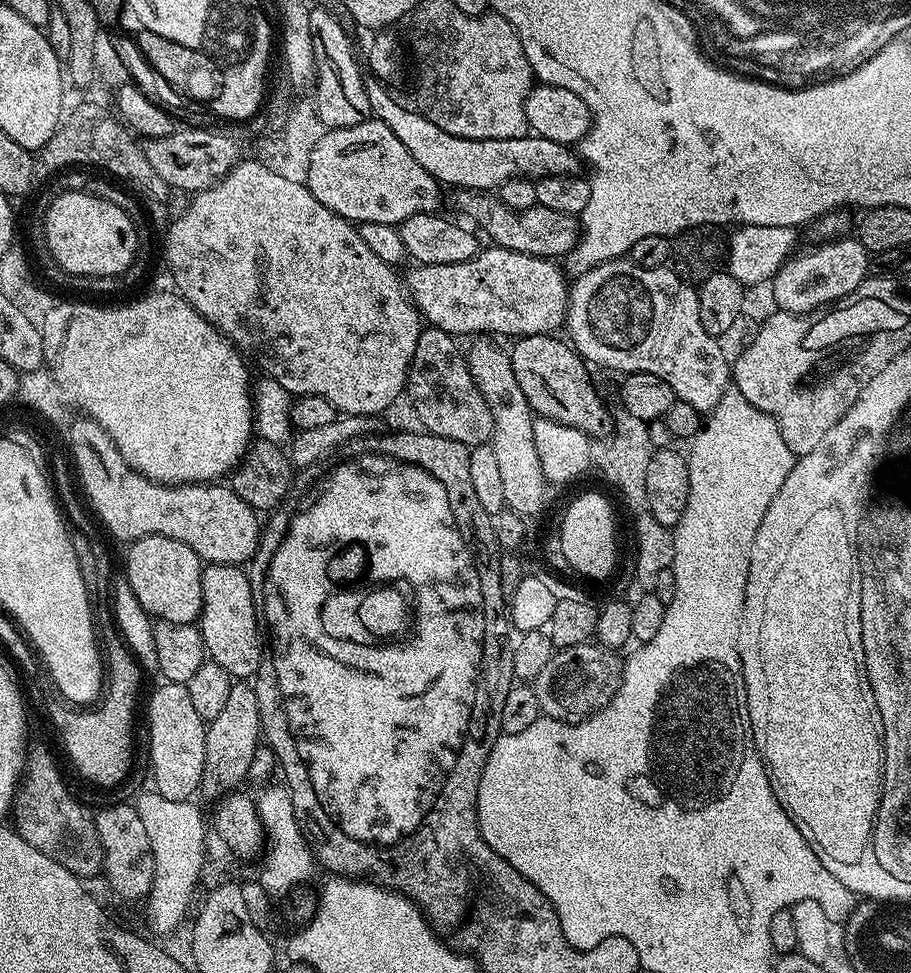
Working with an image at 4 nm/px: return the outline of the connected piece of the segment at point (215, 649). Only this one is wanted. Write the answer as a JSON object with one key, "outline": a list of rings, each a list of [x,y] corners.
{"outline":[[[208,564],[202,574],[202,586],[204,605],[198,627],[207,659],[222,666],[233,678],[255,677],[258,666],[266,659],[266,644],[258,619],[258,596],[250,586],[247,571],[234,564]]]}

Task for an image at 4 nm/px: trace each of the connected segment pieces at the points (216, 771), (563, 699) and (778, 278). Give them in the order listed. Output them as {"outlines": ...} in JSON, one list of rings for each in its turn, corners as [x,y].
{"outlines":[[[[233,683],[230,694],[226,697],[224,709],[218,718],[207,721],[206,762],[200,783],[199,795],[209,802],[215,802],[229,792],[239,789],[243,780],[249,779],[251,762],[256,749],[261,747],[260,723],[258,722],[258,698],[254,698],[251,683]]],[[[595,642],[575,644],[553,651],[542,674],[534,682],[541,713],[555,720],[577,724],[602,711],[614,698],[624,677],[621,657],[611,648],[602,648]]],[[[855,238],[825,240],[815,246],[808,246],[805,252],[797,251],[795,255],[784,261],[770,281],[772,300],[781,312],[814,312],[831,305],[837,300],[843,300],[860,285],[870,272],[870,253],[861,246]]]]}

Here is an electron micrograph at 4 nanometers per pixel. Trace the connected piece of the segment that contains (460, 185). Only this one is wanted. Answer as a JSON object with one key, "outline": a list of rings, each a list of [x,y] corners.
{"outline":[[[375,78],[365,79],[366,98],[370,98],[370,110],[375,119],[381,120],[398,137],[398,142],[410,150],[414,162],[422,166],[432,177],[440,181],[441,185],[448,186],[453,184],[456,190],[471,190],[476,194],[488,194],[493,190],[499,189],[502,182],[510,182],[510,178],[526,176],[529,180],[535,182],[542,179],[543,176],[574,176],[581,171],[582,161],[571,147],[550,142],[550,138],[542,138],[535,134],[519,136],[518,138],[458,138],[454,134],[446,134],[442,126],[434,126],[415,107],[403,108],[394,97],[391,96],[389,89],[381,80]]]}

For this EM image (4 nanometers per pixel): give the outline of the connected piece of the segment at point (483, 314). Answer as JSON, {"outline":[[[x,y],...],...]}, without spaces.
{"outline":[[[495,246],[485,247],[483,250],[476,253],[474,258],[470,258],[466,262],[450,262],[449,264],[421,264],[419,266],[412,266],[412,269],[407,273],[403,273],[402,279],[405,288],[408,289],[417,310],[419,310],[421,317],[431,327],[440,328],[444,332],[449,332],[450,335],[457,338],[463,336],[475,337],[477,334],[492,334],[488,332],[497,332],[500,336],[512,336],[511,338],[519,338],[528,335],[546,335],[548,333],[555,333],[556,327],[565,323],[568,315],[568,296],[570,293],[570,284],[566,279],[564,281],[564,272],[559,268],[555,259],[547,256],[531,256],[530,254],[522,254],[514,250],[506,250],[505,248],[498,248]]]}

